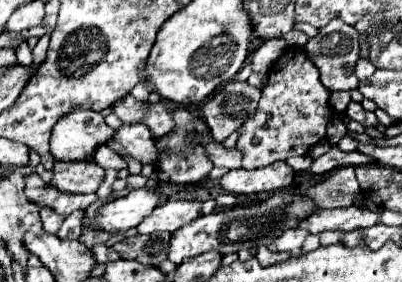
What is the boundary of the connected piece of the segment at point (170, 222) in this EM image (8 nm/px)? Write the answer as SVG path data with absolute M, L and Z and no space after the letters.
M168 200L167 203L155 207L155 211L139 223L137 233L149 235L155 231L177 231L187 225L195 217L201 215L201 201Z

